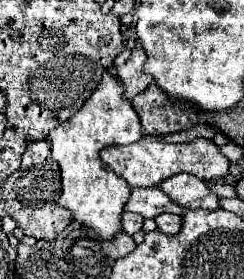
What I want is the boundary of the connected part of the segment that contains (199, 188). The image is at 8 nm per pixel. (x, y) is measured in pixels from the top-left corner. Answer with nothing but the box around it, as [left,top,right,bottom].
[159,174,219,208]

